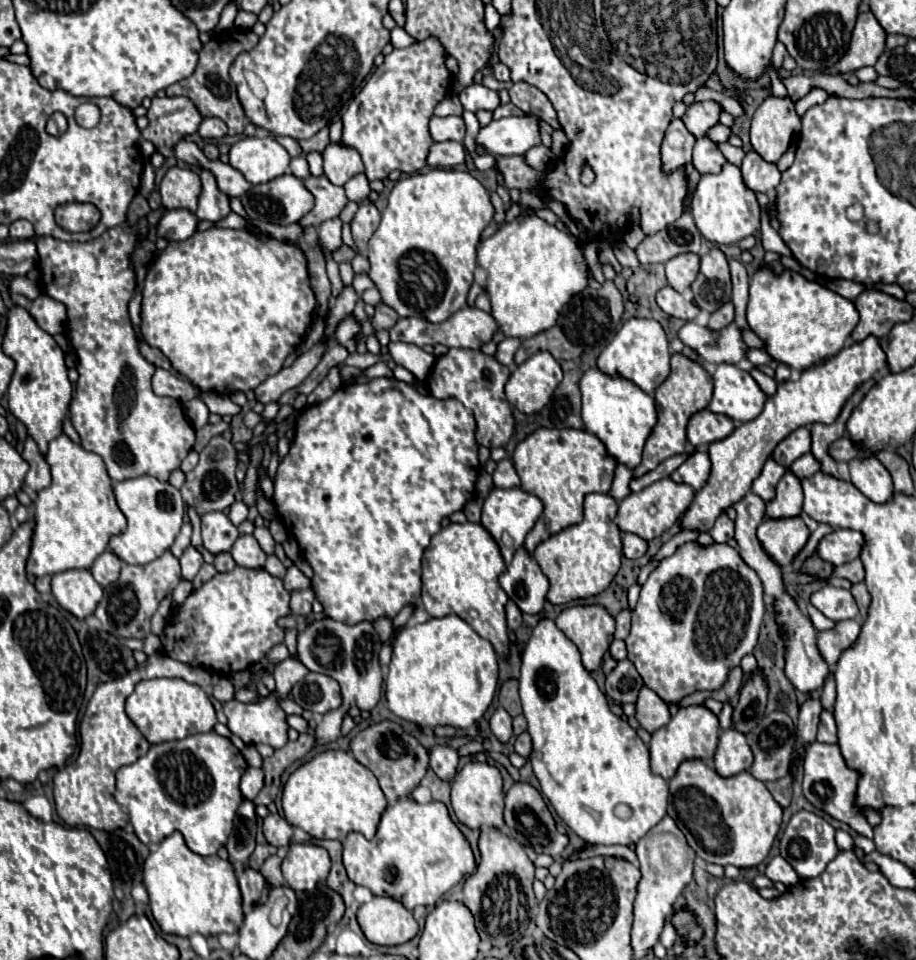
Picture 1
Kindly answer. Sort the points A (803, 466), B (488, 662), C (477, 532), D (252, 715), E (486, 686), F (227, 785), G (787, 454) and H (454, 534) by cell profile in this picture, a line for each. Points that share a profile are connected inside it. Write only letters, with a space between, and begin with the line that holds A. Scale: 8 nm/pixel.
A
B E
C H
D
F
G

